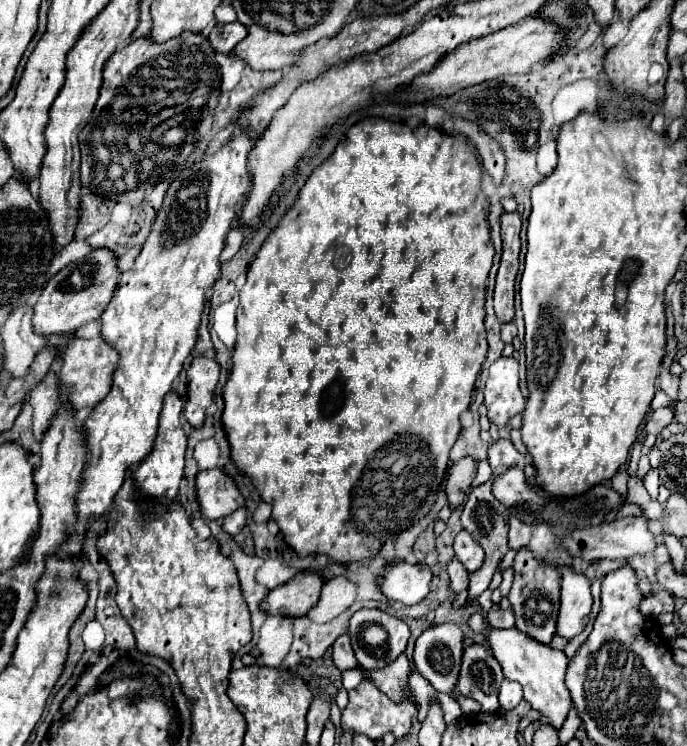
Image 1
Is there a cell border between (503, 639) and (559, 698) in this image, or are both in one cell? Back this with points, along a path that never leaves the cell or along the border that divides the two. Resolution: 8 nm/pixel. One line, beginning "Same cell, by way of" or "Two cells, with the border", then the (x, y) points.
Same cell, by way of (548, 689)

